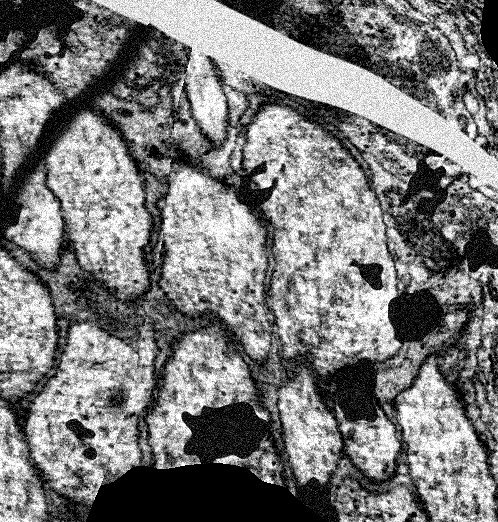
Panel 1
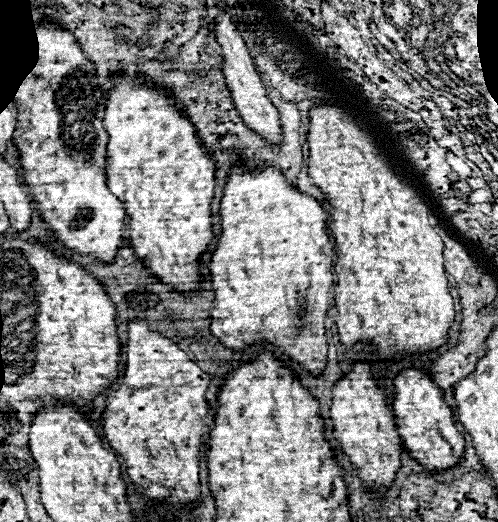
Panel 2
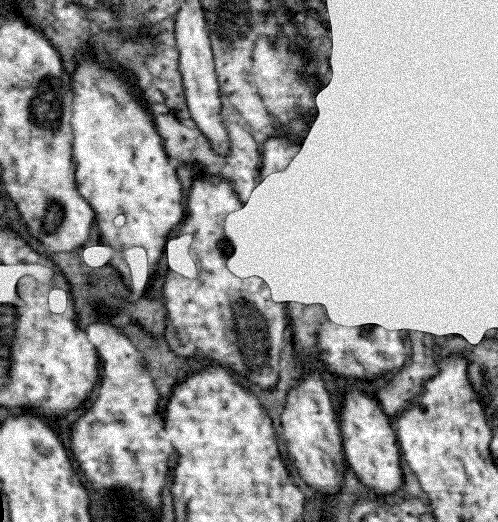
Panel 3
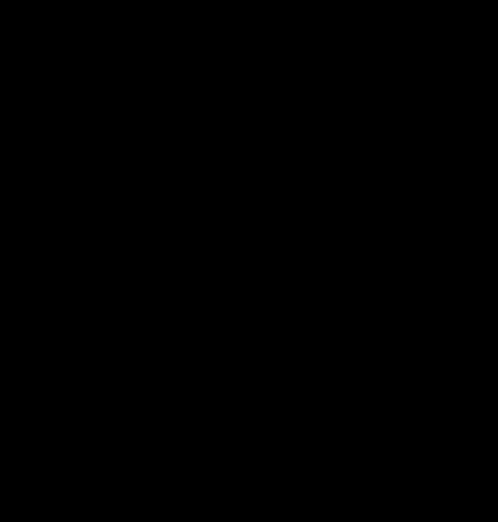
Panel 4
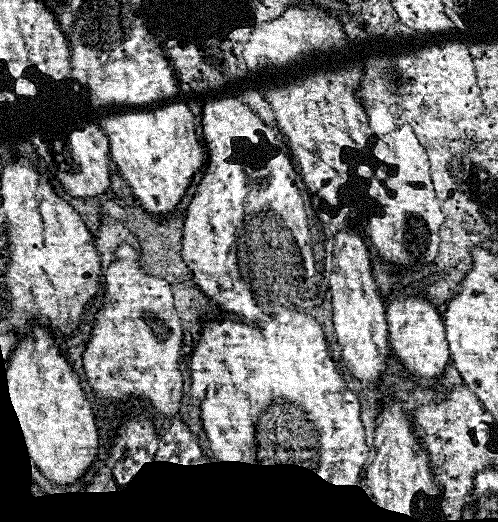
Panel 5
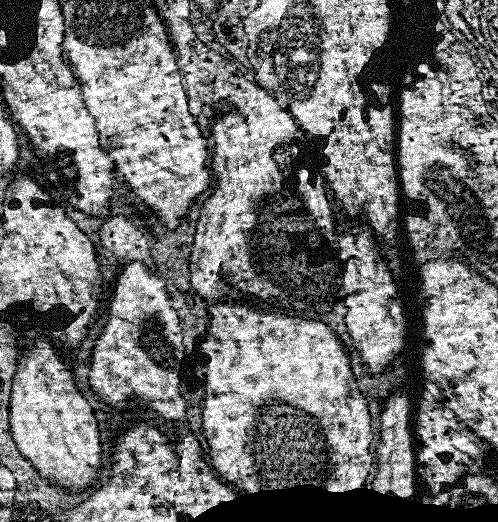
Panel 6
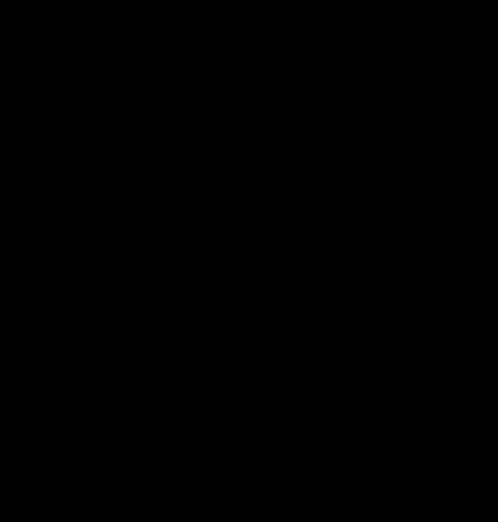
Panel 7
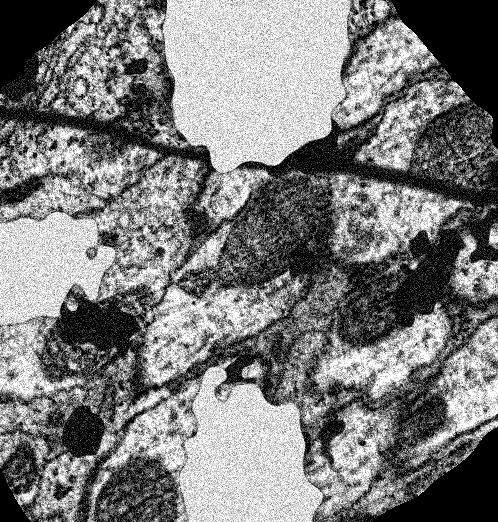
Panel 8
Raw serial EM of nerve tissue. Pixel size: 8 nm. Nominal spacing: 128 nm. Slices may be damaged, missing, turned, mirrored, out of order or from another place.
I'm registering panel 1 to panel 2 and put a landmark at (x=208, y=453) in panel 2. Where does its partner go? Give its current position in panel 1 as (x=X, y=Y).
(x=148, y=407)

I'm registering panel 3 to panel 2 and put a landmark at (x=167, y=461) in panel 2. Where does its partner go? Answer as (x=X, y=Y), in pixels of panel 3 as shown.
(x=134, y=493)

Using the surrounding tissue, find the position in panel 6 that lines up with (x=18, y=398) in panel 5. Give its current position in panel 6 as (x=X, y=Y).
(x=24, y=426)

